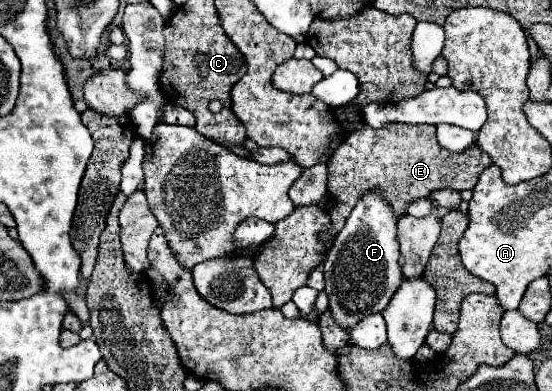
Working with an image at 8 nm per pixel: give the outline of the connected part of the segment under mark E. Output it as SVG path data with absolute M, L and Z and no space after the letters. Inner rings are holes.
M389 123L381 129L363 125L359 131L351 133L327 161L327 195L333 203L325 209L331 219L331 227L321 233L321 241L329 243L337 237L345 219L365 191L381 191L393 207L393 213L405 215L409 203L415 199L425 199L437 189L473 189L481 171L491 163L491 157L479 151L477 145L463 153L449 153L441 149L435 139L433 125Z

